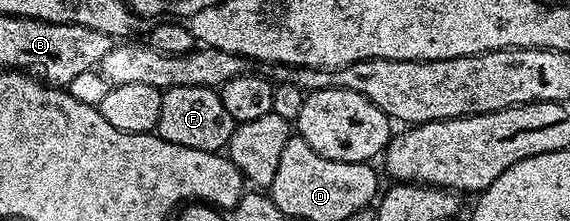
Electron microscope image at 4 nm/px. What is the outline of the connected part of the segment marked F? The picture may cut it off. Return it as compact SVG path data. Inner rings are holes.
M171 87L161 94L159 107L159 123L155 130L157 136L167 139L171 143L179 143L179 147L191 147L195 151L216 153L224 150L229 144L235 128L231 115L227 115L227 107L223 107L220 92L207 87Z

